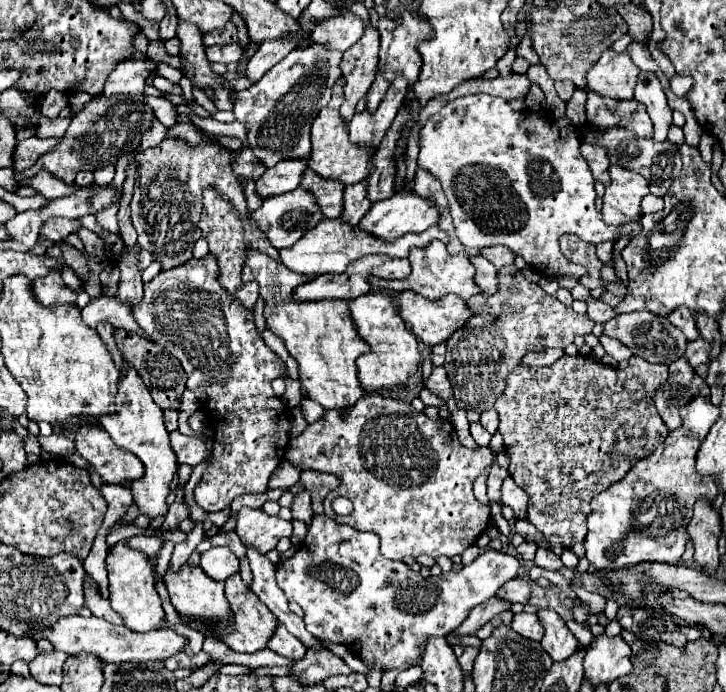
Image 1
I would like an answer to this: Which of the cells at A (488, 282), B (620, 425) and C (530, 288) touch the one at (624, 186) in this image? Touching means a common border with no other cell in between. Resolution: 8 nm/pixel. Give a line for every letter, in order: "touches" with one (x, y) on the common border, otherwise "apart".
A: apart
B: apart
C: apart

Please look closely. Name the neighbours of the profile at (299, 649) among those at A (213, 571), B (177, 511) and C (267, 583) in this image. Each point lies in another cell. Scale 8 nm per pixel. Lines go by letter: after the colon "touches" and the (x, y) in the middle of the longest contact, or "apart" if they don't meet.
A: apart
B: apart
C: touches (292, 635)

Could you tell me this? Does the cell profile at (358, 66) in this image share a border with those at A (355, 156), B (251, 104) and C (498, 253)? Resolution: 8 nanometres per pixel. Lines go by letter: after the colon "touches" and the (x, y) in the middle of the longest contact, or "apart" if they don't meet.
A: touches (343, 101)
B: touches (340, 63)
C: apart

